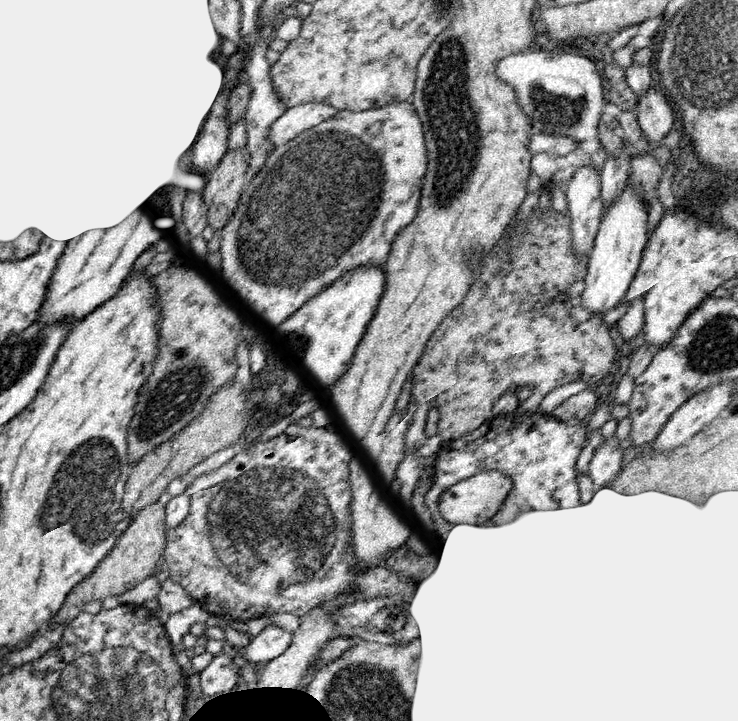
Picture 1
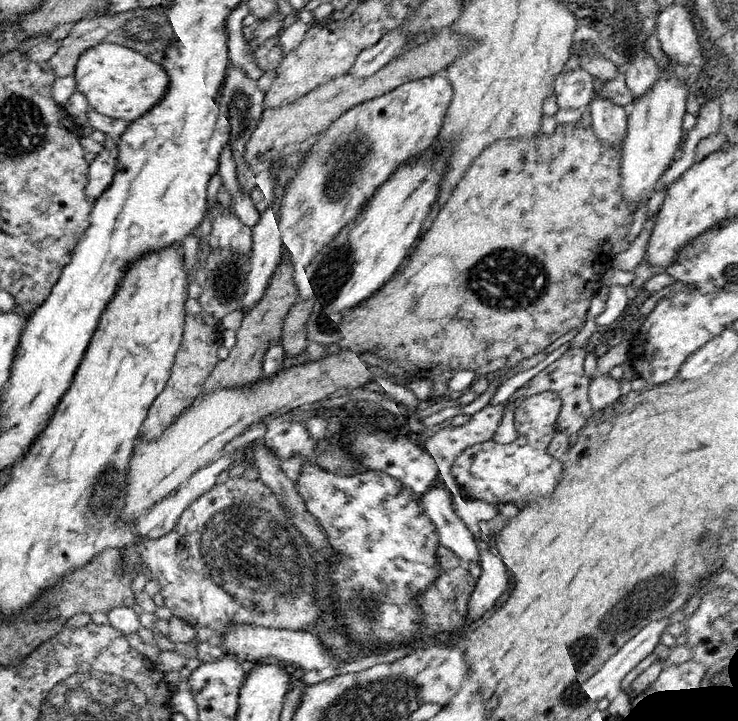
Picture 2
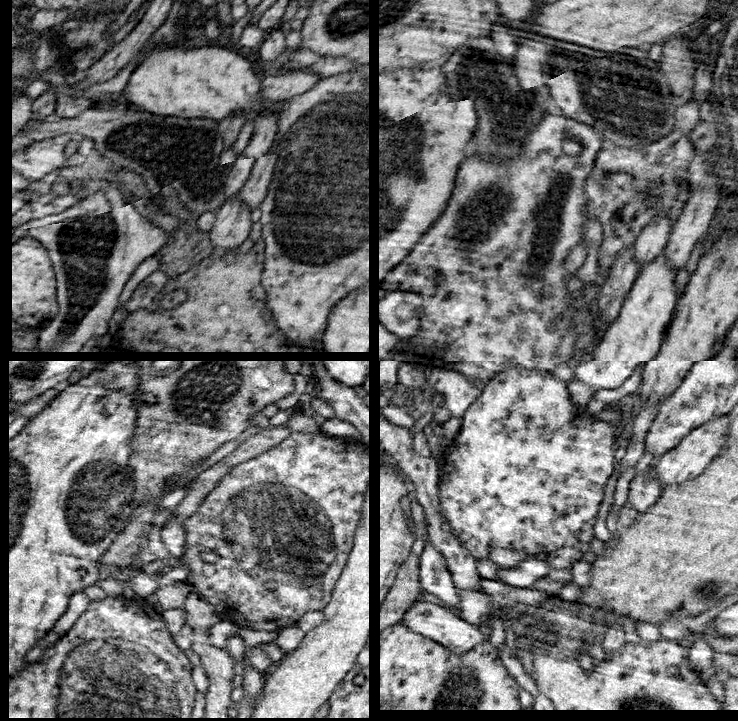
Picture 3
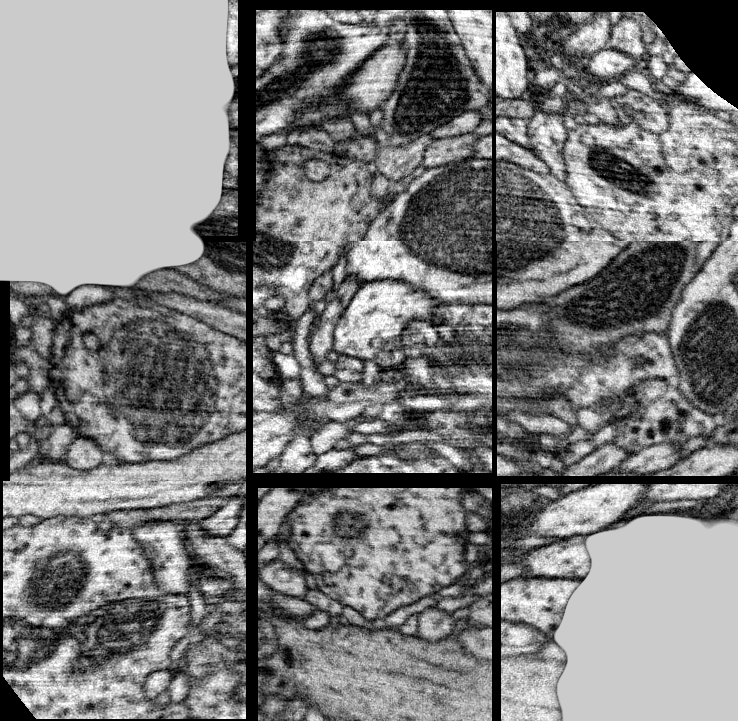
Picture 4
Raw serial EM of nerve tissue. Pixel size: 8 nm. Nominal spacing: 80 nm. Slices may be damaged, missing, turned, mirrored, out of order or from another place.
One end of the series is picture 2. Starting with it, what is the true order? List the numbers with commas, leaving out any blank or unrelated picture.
2, 1, 4, 3

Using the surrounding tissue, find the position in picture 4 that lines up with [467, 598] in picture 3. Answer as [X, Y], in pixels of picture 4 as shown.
[215, 563]

